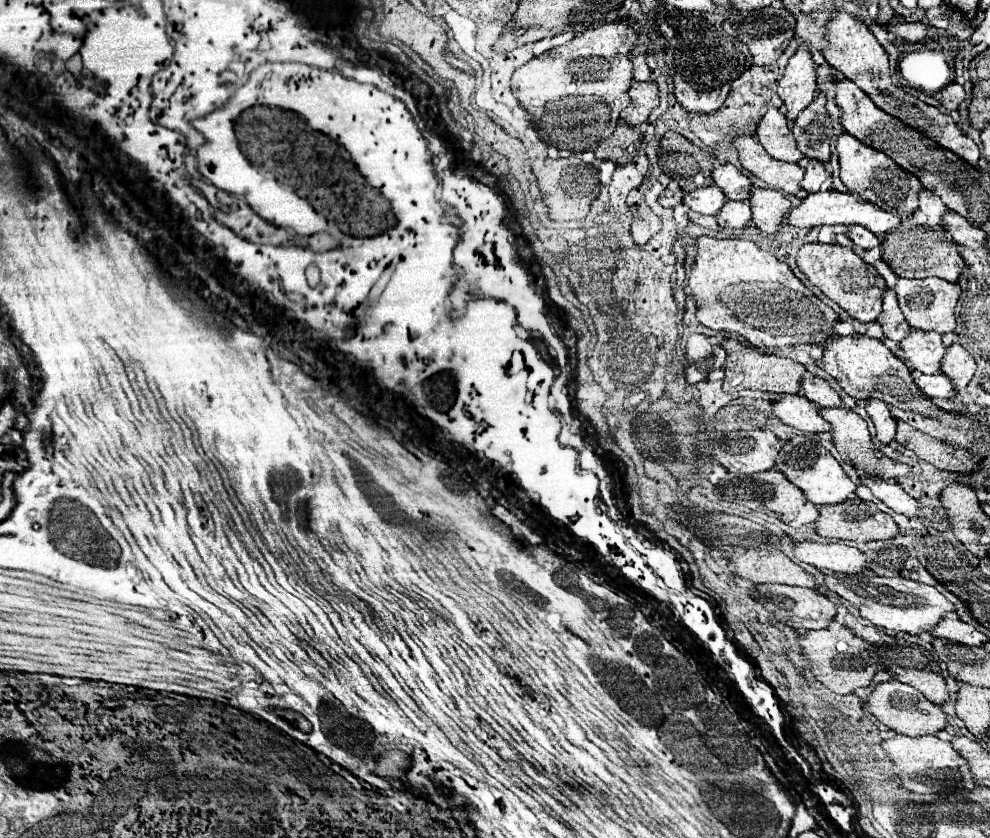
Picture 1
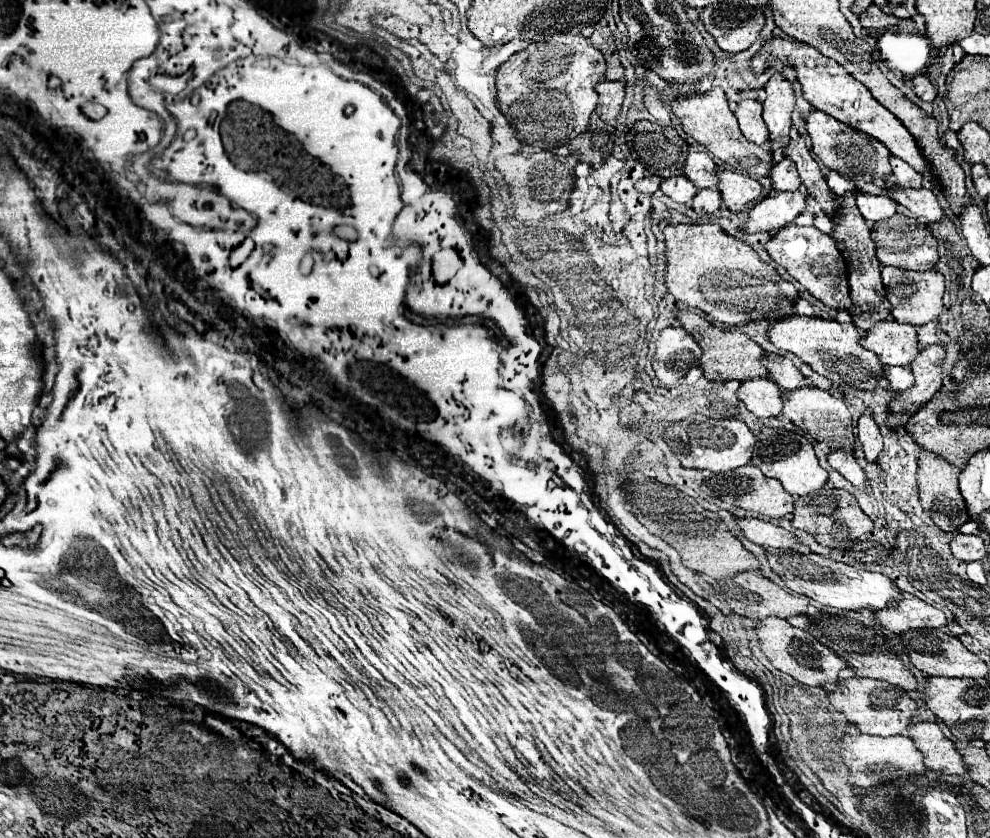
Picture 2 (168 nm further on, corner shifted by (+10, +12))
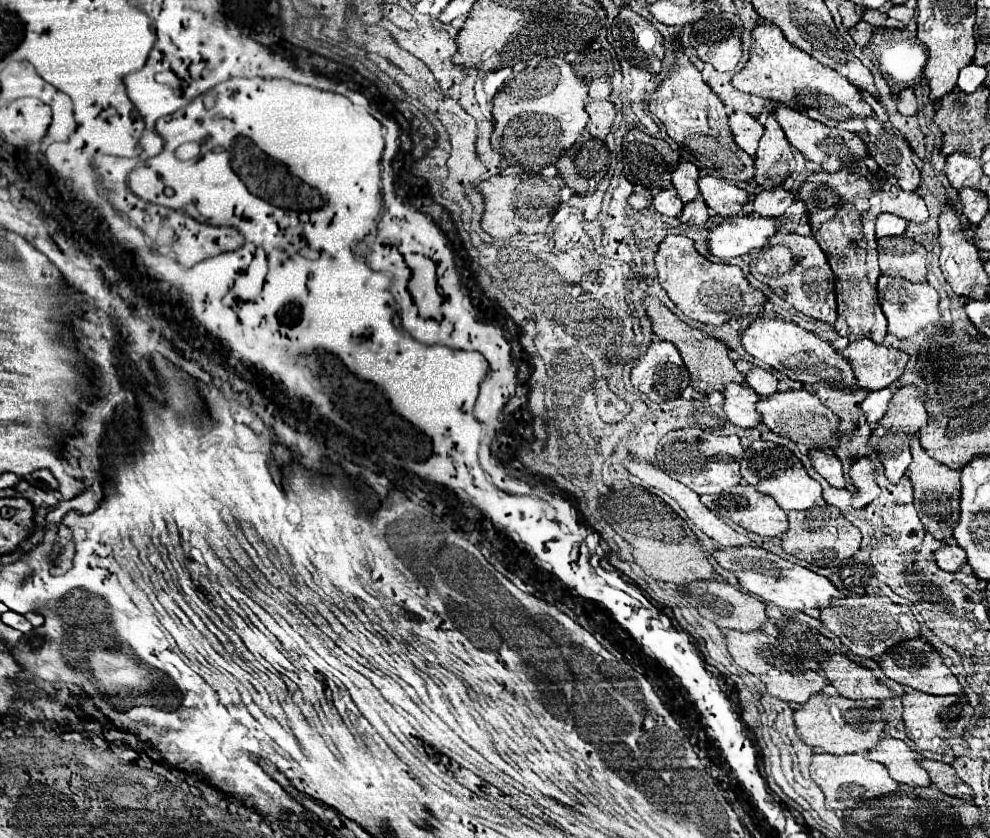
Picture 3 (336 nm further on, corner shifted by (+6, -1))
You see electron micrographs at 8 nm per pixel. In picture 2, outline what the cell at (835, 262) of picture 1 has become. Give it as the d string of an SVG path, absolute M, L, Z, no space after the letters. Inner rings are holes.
M788 225L774 231L766 243L766 251L780 267L784 267L812 297L832 309L850 309L850 289L846 287L846 263L834 245L834 239L816 227Z

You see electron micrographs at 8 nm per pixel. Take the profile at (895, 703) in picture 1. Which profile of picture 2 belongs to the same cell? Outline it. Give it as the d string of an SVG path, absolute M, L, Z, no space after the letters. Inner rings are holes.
M852 677L838 683L838 687L828 695L830 705L840 711L848 723L856 725L860 733L866 735L904 735L906 729L912 725L912 717L916 713L916 701L908 697L906 691L896 689L892 685L886 685L882 681L874 679L862 679Z

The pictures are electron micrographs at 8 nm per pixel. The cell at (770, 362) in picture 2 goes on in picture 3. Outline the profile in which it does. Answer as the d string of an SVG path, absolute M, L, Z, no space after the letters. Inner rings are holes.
M758 366L746 374L746 384L752 390L756 390L760 396L770 396L778 392L778 378L772 372Z

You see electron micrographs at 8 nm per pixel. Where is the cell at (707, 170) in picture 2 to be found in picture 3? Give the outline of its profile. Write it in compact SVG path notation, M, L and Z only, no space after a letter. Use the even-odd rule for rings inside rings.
M680 160L680 164L672 172L672 184L678 190L682 202L692 202L694 198L700 196L698 178L700 178L700 170L692 162Z

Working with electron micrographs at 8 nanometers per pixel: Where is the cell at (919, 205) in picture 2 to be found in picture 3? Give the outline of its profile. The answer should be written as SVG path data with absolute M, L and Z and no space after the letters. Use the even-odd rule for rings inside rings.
M846 166L844 170L840 170L836 174L828 174L828 172L812 174L800 186L798 198L806 204L812 228L816 230L814 238L818 240L820 248L826 252L830 268L834 270L836 300L838 300L838 320L836 320L834 328L840 332L840 336L846 336L850 342L858 340L858 338L870 338L874 342L882 342L888 330L886 330L886 316L884 316L882 308L878 306L878 296L876 296L878 294L876 282L878 282L878 276L880 276L878 252L870 246L870 242L866 242L866 238L872 236L874 218L880 212L892 212L892 214L908 218L910 222L916 222L916 224L926 222L928 220L926 202L916 192L904 192L890 174L884 174L884 172L874 174L866 166L856 166L856 168Z

